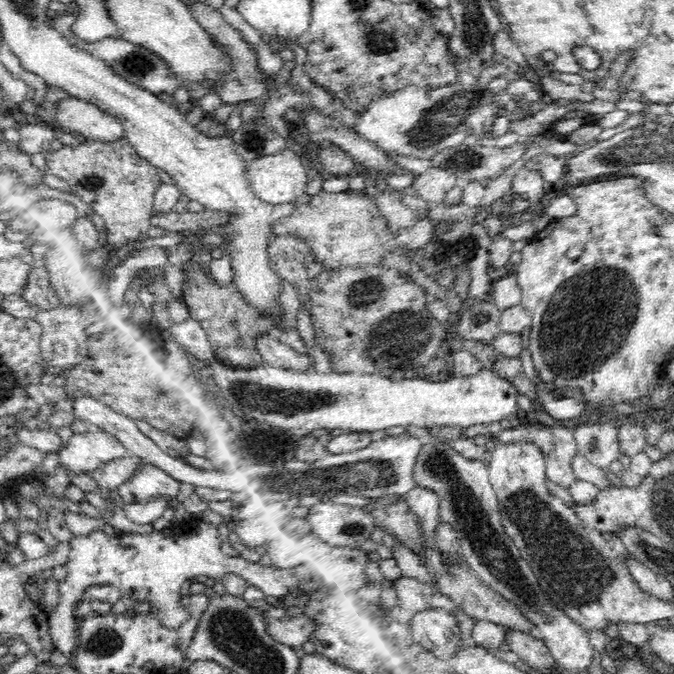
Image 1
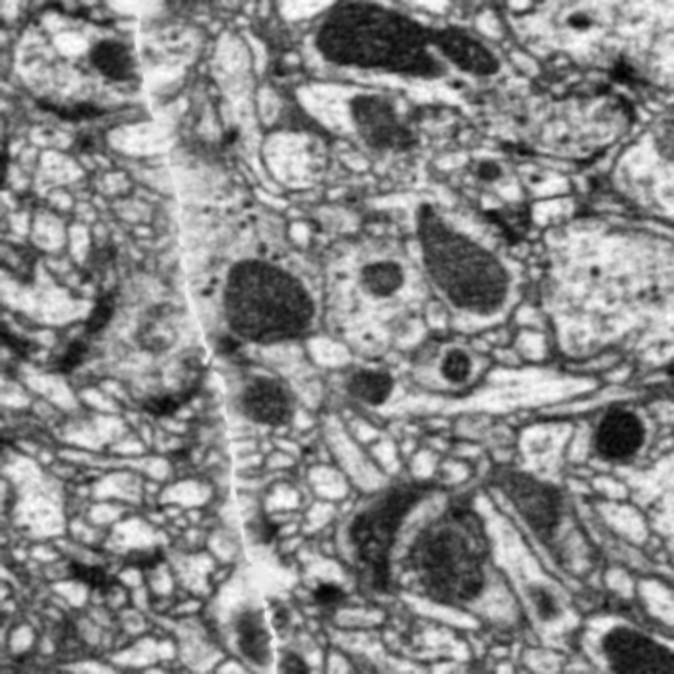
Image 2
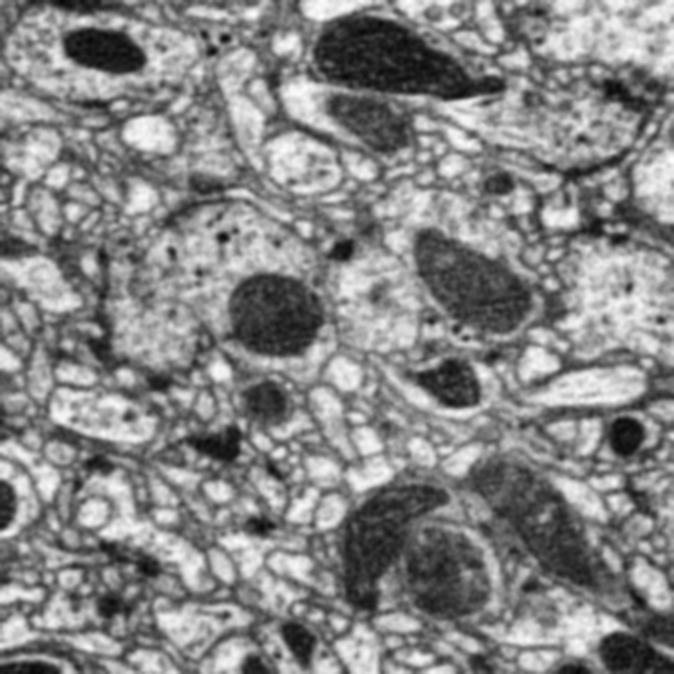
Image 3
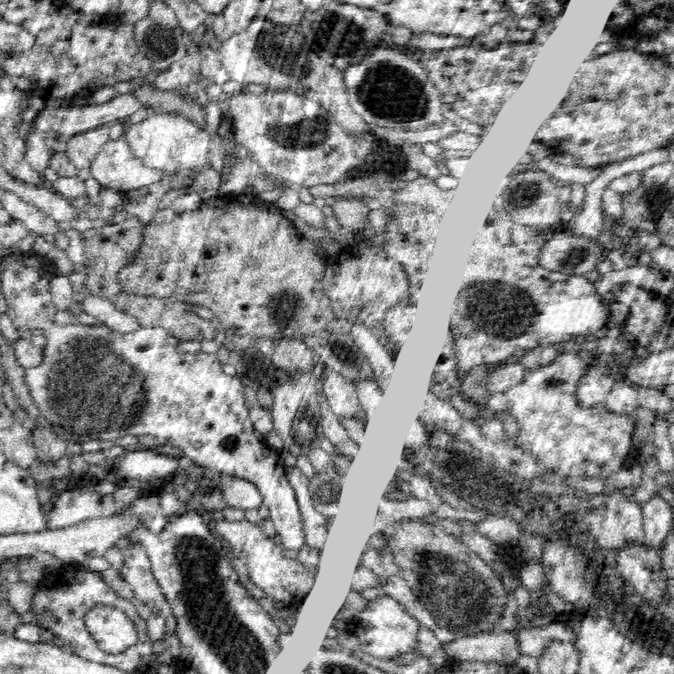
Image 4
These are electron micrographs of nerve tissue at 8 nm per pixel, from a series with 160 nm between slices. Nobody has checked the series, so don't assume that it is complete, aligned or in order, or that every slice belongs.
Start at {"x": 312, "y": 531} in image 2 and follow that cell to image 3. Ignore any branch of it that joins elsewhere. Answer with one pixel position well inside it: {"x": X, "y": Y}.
{"x": 334, "y": 507}

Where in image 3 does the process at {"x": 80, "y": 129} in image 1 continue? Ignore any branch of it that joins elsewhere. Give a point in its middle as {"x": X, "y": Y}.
{"x": 154, "y": 133}

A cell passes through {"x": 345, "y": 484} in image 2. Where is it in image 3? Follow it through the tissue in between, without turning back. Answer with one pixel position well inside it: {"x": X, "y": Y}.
{"x": 322, "y": 471}

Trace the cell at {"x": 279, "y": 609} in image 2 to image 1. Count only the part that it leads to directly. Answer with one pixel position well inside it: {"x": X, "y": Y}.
{"x": 227, "y": 629}

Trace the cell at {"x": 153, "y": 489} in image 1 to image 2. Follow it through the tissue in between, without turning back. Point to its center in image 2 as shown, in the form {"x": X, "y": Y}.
{"x": 190, "y": 492}

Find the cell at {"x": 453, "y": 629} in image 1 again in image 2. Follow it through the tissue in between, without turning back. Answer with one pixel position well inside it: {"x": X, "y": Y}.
{"x": 363, "y": 646}

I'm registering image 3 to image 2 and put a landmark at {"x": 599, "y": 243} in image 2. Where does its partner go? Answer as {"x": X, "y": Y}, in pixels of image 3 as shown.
{"x": 601, "y": 251}

